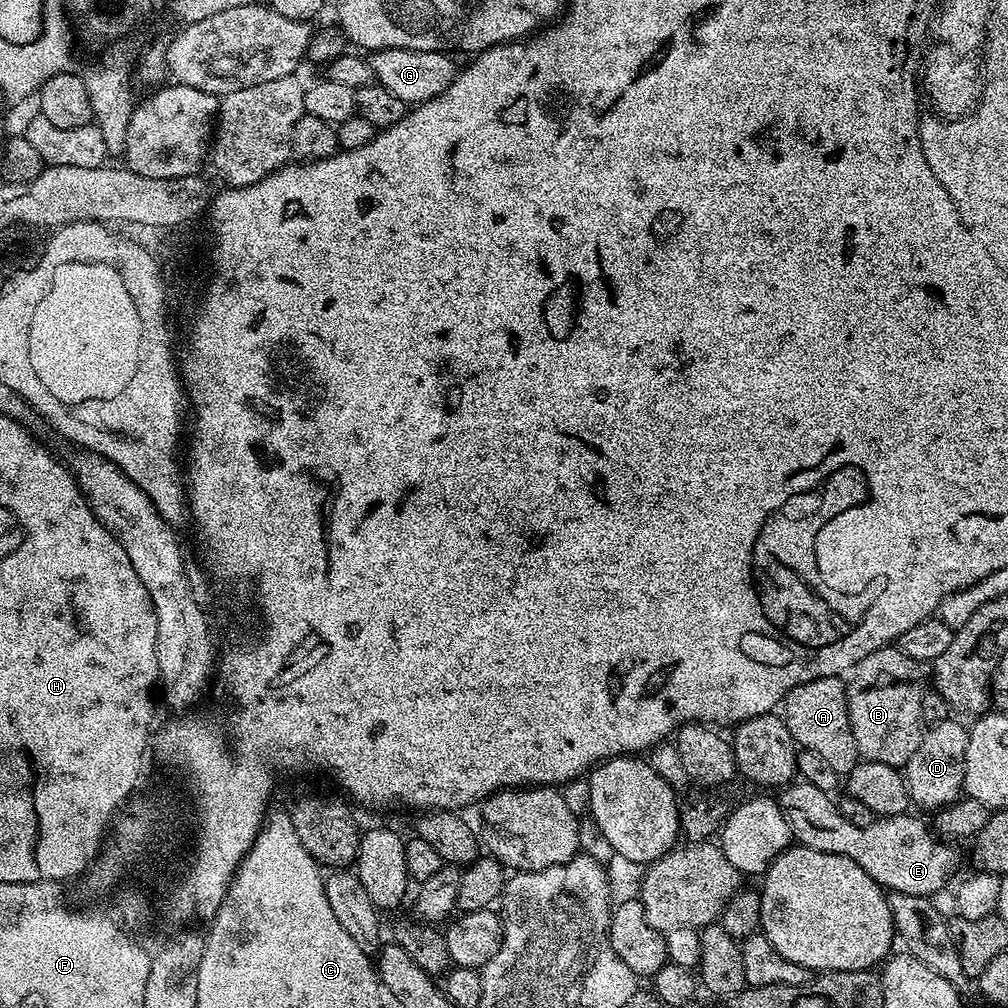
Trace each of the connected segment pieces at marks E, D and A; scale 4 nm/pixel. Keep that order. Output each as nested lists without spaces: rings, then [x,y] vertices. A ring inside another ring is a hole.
[[[793,782],[779,793],[778,803],[784,811],[784,817],[797,845],[826,854],[838,854],[850,858],[858,866],[862,866],[862,870],[866,870],[866,874],[870,874],[873,882],[880,885],[881,888],[887,891],[901,891],[902,894],[935,897],[934,894],[943,886],[944,879],[955,874],[955,850],[948,845],[951,843],[945,842],[937,836],[929,825],[928,828],[924,824],[920,825],[918,830],[911,832],[910,842],[903,843],[900,839],[888,834],[887,824],[889,823],[887,821],[877,818],[865,828],[846,822],[846,818],[842,818],[837,801],[832,799],[833,797],[829,793],[818,790],[818,786],[810,786],[803,782]]]
[[[952,719],[935,721],[923,733],[921,745],[902,768],[902,775],[908,785],[908,798],[915,807],[917,804],[920,808],[939,810],[961,799],[968,728]]]
[[[827,676],[794,686],[794,690],[786,693],[782,701],[784,721],[797,745],[803,750],[814,750],[814,754],[819,754],[837,774],[847,774],[861,759],[851,732],[847,694],[841,677]]]

